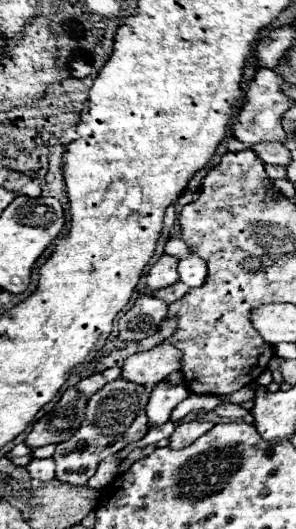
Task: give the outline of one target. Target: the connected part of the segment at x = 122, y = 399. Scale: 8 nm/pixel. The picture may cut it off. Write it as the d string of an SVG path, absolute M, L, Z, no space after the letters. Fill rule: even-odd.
M116 379L104 385L100 391L96 391L86 407L88 425L80 427L70 441L59 443L55 448L52 458L56 464L56 479L72 485L86 485L86 481L94 475L98 463L106 455L114 455L116 451L122 451L126 445L142 439L148 431L148 419L144 411L148 397L150 393L144 385L130 383L124 379Z

